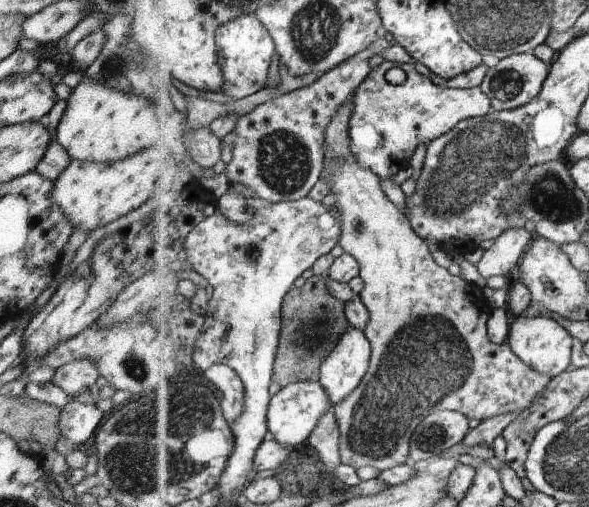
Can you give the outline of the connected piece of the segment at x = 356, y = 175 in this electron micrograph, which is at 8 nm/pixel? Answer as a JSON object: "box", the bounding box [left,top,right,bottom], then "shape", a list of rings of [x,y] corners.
{"box":[321,155,552,472],"shape":[[[354,155],[349,156],[344,160],[337,162],[329,162],[324,160],[324,171],[321,174],[323,182],[331,184],[331,194],[336,198],[335,208],[341,214],[341,236],[339,236],[339,246],[343,246],[346,253],[351,254],[357,260],[360,267],[360,278],[364,281],[363,291],[360,293],[360,298],[364,306],[369,310],[370,322],[365,330],[366,336],[369,338],[369,343],[372,345],[372,360],[368,375],[365,376],[361,386],[343,403],[337,404],[336,411],[337,421],[340,429],[340,456],[342,463],[353,467],[355,470],[364,466],[373,467],[380,472],[388,469],[393,469],[398,465],[404,465],[409,458],[409,447],[411,438],[415,435],[415,430],[418,428],[419,422],[423,418],[432,414],[438,409],[448,409],[451,411],[459,411],[464,413],[469,419],[478,419],[481,422],[489,418],[495,418],[507,412],[516,412],[517,410],[527,409],[532,406],[532,403],[537,399],[541,392],[544,392],[548,385],[552,382],[551,376],[545,376],[539,372],[535,372],[530,368],[513,350],[508,342],[504,344],[493,344],[488,336],[488,323],[491,319],[493,308],[488,303],[488,300],[479,294],[478,290],[469,282],[466,282],[461,276],[453,276],[447,268],[441,267],[434,260],[429,244],[417,235],[413,229],[412,222],[409,221],[406,211],[402,211],[395,206],[385,194],[383,190],[382,179],[371,168],[365,168],[364,165],[357,162]]]}

